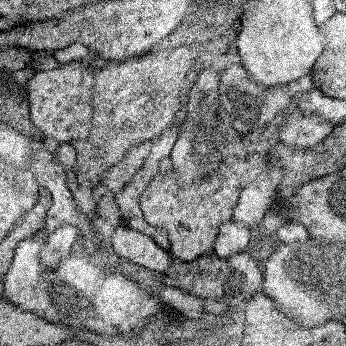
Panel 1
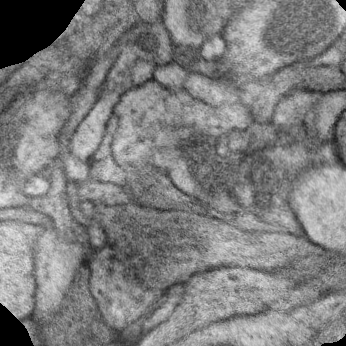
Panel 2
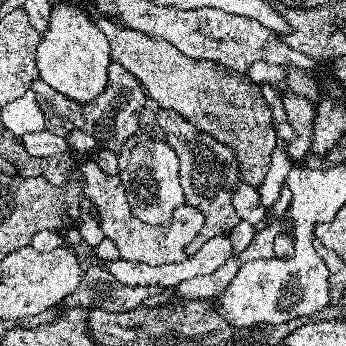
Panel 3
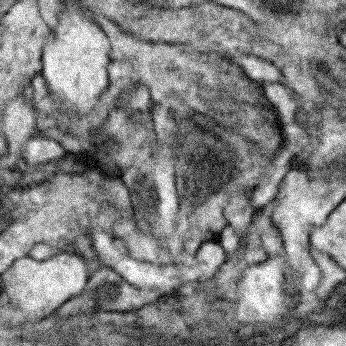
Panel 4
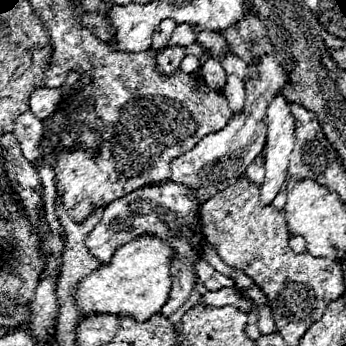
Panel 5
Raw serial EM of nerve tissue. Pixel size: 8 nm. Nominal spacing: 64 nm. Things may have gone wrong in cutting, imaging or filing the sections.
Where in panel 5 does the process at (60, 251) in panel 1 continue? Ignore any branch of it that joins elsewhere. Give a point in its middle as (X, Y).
(162, 33)

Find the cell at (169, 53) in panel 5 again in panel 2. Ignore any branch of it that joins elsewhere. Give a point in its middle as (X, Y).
(107, 193)

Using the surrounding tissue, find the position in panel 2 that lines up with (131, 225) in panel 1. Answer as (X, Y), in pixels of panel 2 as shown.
(95, 155)

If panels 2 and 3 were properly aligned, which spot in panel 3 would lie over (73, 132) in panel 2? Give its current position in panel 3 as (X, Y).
(220, 269)

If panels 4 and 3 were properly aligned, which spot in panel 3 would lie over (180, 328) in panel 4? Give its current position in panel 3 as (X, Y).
(173, 325)

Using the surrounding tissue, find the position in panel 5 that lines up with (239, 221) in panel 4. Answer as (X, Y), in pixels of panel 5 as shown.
(167, 63)

